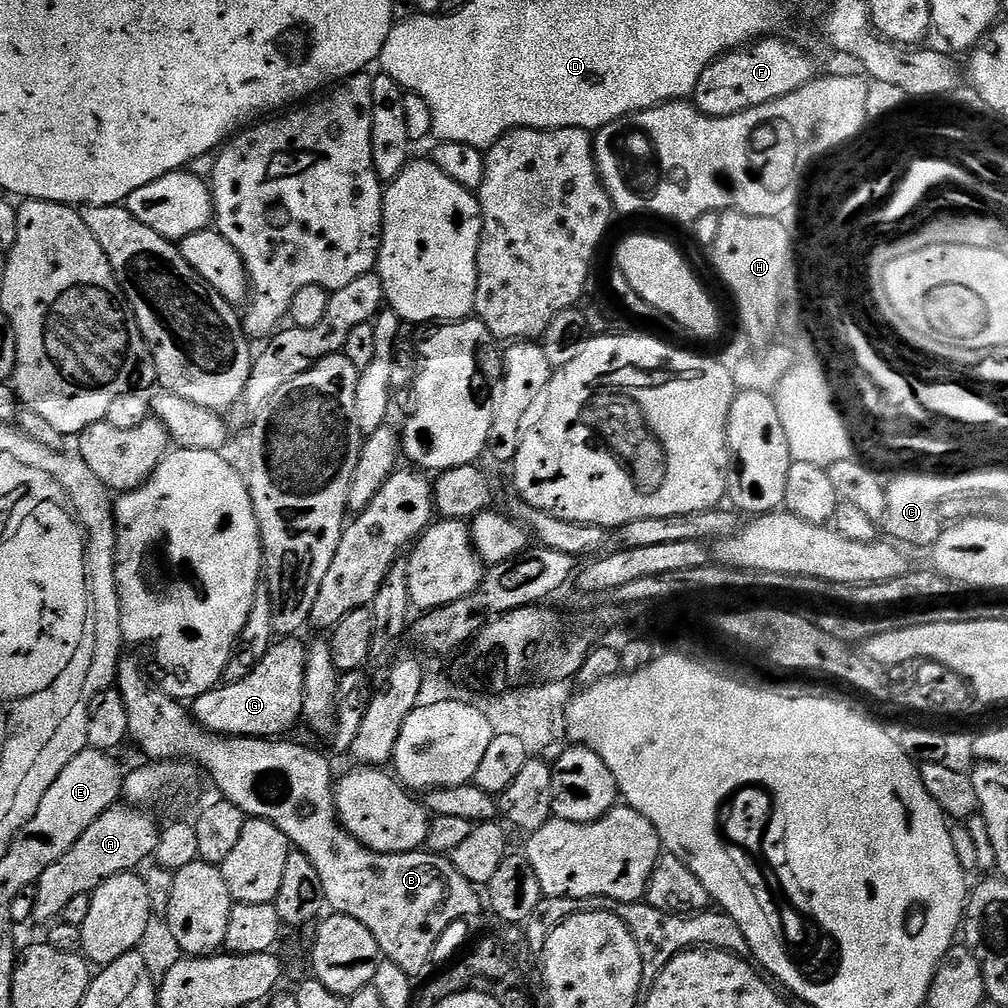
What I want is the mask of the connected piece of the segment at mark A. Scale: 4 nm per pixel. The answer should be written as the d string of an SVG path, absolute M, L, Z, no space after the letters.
M113 806L103 812L98 819L90 822L90 830L58 858L40 875L34 887L34 910L32 920L47 925L57 918L63 917L66 906L76 896L92 893L106 878L114 878L114 874L131 872L139 869L144 859L151 857L158 846L158 824L151 820L147 811L131 806Z

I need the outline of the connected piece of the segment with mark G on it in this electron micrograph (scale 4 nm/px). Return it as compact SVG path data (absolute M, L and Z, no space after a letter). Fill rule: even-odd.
M296 638L277 639L242 682L211 688L191 701L191 715L217 736L280 738L288 734L296 723L301 723L304 715L302 694L308 654L305 645L298 641Z

